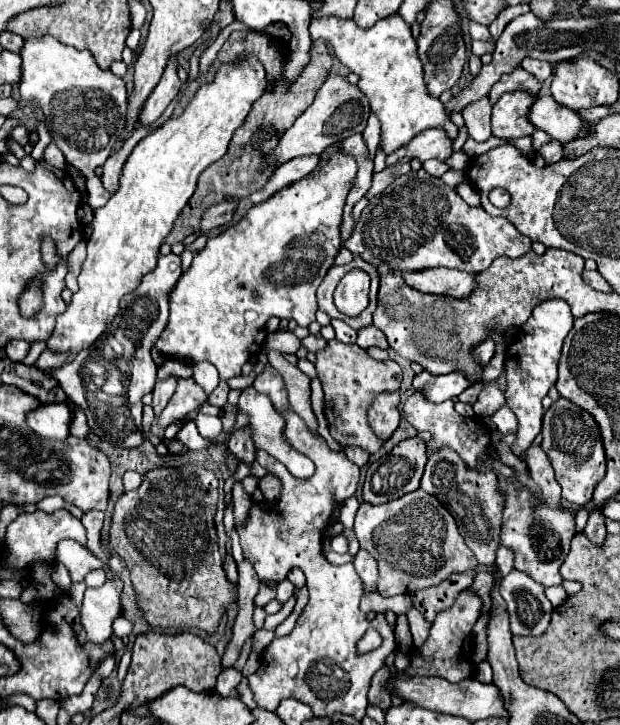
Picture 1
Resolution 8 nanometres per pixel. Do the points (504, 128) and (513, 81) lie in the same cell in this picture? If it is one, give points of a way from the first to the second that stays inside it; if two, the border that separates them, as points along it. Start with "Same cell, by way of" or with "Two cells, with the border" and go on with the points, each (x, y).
Two cells, with the border (493, 105), (495, 105), (497, 103), (497, 100), (505, 93), (513, 93), (516, 91), (528, 91), (532, 95), (538, 95)

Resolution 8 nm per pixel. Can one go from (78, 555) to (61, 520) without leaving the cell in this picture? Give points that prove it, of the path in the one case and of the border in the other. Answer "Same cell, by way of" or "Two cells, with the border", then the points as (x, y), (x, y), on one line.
Two cells, with the border (56, 563), (56, 549), (61, 540), (73, 539), (75, 542), (81, 544), (81, 546), (85, 545)

